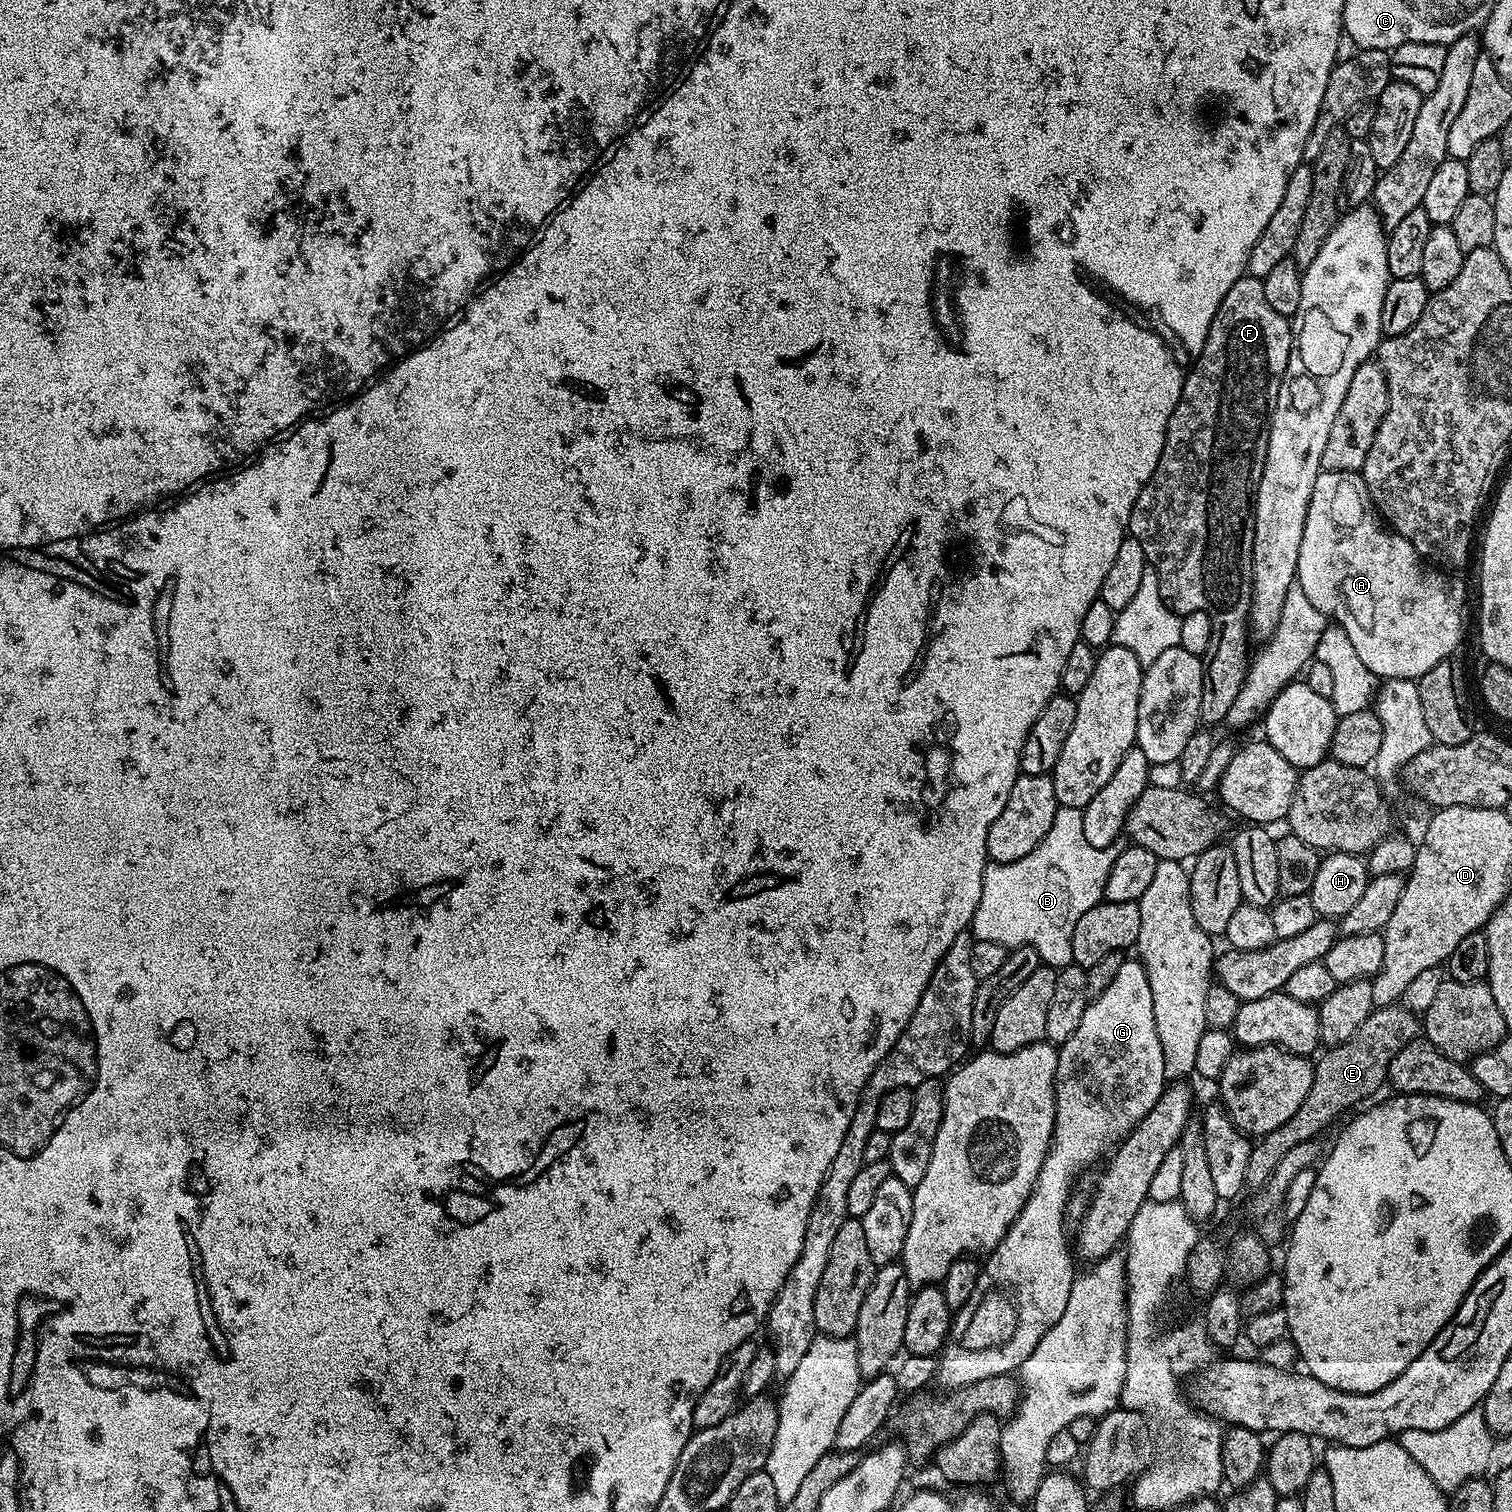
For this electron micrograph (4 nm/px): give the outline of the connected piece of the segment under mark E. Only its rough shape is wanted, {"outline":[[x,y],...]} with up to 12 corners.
{"outline":[[1373,1010],[1315,1061],[1302,1106],[1253,1143],[1245,1185],[1263,1187],[1298,1142],[1385,1087],[1417,1013]]}

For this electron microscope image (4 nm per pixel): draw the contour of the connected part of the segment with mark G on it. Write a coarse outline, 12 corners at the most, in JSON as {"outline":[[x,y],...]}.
{"outline":[[1125,958],[1059,1045],[1052,1147],[935,1383],[1015,1373],[1074,1279],[1072,1187],[1165,1087]]}

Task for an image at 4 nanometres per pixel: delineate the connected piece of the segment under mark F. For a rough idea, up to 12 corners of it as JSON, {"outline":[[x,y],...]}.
{"outline":[[1230,286],[1130,514],[1212,619],[1200,723],[1249,672],[1256,491],[1293,321]]}

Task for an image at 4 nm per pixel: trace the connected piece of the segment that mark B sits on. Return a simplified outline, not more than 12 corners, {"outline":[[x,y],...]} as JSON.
{"outline":[[1057,807],[1018,862],[984,865],[970,931],[1072,963],[1120,848]]}

